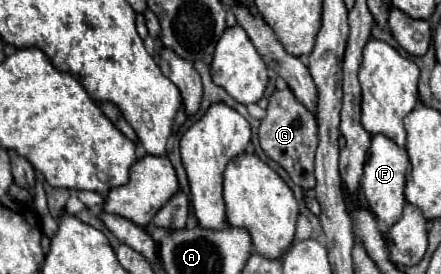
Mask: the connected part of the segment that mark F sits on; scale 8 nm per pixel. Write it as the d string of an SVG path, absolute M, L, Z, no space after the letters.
M374 135L372 145L368 151L368 159L364 163L364 177L361 180L361 188L364 197L368 201L368 209L374 213L374 217L388 227L392 227L396 221L400 221L404 211L404 185L406 185L406 173L410 162L404 149L400 149L392 139L384 135Z

